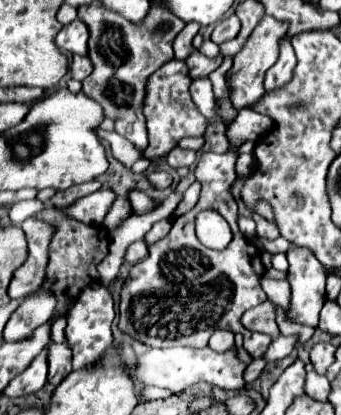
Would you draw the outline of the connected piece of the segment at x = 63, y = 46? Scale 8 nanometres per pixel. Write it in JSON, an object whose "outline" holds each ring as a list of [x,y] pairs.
{"outline":[[[74,20],[68,26],[64,26],[56,36],[56,46],[60,50],[72,52],[72,54],[86,54],[86,42],[88,42],[88,28],[82,24],[82,20]]]}

